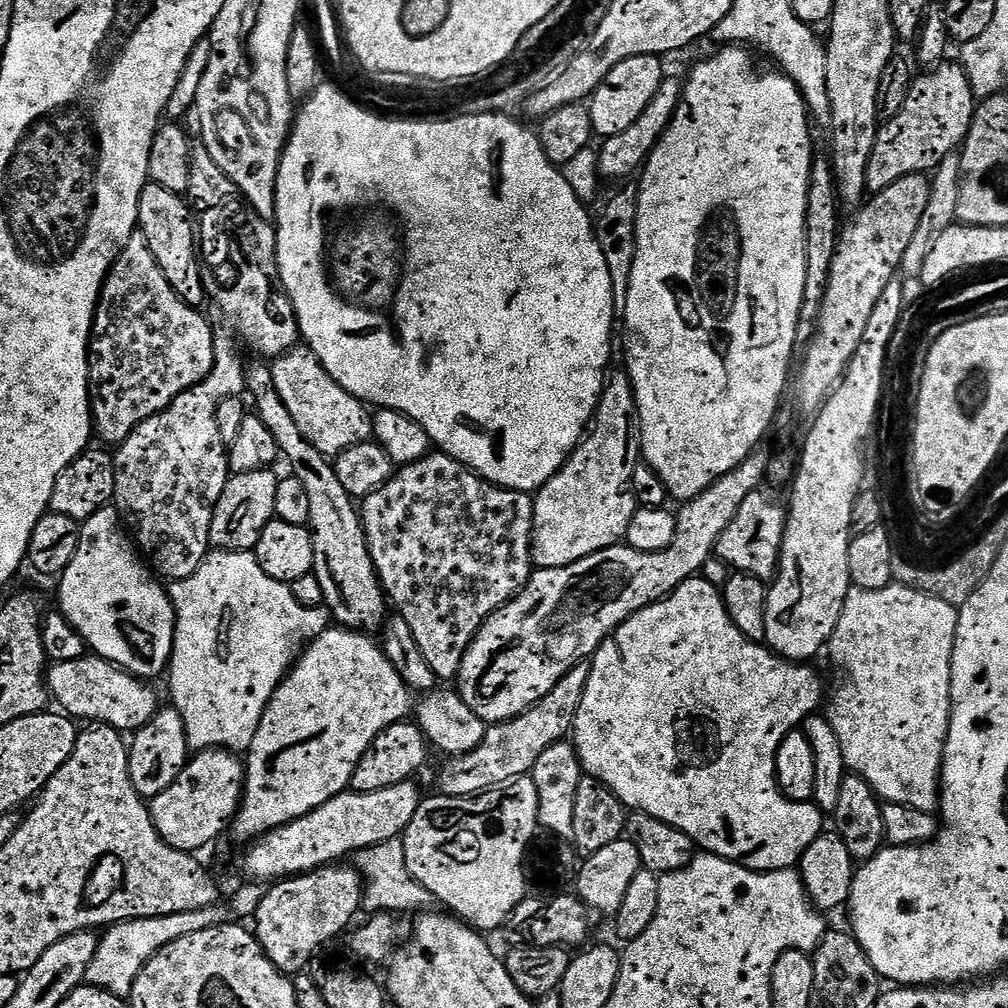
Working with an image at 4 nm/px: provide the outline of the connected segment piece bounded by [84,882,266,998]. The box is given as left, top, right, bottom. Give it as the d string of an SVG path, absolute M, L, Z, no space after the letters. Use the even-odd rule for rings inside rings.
M244 882L244 885L232 896L232 904L217 902L202 910L185 910L183 914L166 914L154 918L138 918L137 920L123 920L120 924L111 925L105 936L99 937L94 954L94 962L84 975L85 981L91 987L101 988L115 996L131 997L132 987L142 974L146 962L154 958L158 950L170 946L178 938L186 934L198 934L198 930L210 930L214 926L222 926L233 922L244 922L255 917L258 906L262 902L265 885L260 882Z

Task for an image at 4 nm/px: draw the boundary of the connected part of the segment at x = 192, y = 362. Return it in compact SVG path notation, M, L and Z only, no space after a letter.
M139 230L132 235L130 242L120 251L120 256L112 265L108 276L104 279L104 288L100 291L100 304L96 307L96 320L92 324L92 342L88 346L88 389L92 392L92 426L97 437L105 440L108 446L119 446L146 418L166 410L180 392L192 388L207 378L216 361L216 338L214 328L208 325L206 317L193 305L187 304L177 292L166 282L166 274L162 274L162 266L158 266L158 258L154 258L154 250L150 250L150 242L146 242L146 234Z

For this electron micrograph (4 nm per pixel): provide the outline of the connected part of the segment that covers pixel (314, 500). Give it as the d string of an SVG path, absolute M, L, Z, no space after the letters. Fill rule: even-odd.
M264 362L256 363L260 364L247 365L246 392L249 397L252 395L252 400L256 403L255 415L260 416L270 429L270 434L274 434L281 457L285 461L288 459L288 464L292 467L289 468L291 475L296 476L306 489L310 501L307 527L312 533L314 546L312 572L322 586L323 607L332 611L332 620L339 627L350 628L353 632L375 633L375 628L385 627L390 604L384 595L383 586L380 585L380 577L376 575L376 567L364 533L364 523L360 520L354 497L346 494L342 482L338 482L333 461L314 450L302 430L298 430L298 422L294 422L290 410L286 410L286 402L278 398L278 386L274 386L271 367Z

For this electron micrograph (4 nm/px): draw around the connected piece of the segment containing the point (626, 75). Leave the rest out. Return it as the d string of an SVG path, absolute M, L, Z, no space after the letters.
M635 56L618 62L618 66L614 66L610 74L606 74L602 86L598 86L588 104L592 130L597 137L617 136L622 134L622 130L630 130L630 126L638 122L642 110L650 106L650 98L658 94L660 83L666 78L666 71L660 64L663 63L659 56Z

